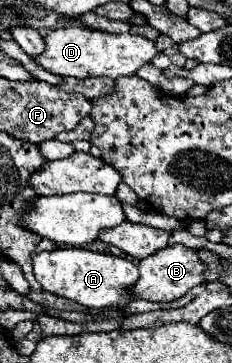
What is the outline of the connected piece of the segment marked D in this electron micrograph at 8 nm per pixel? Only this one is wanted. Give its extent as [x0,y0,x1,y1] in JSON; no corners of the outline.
[33,27,159,79]

